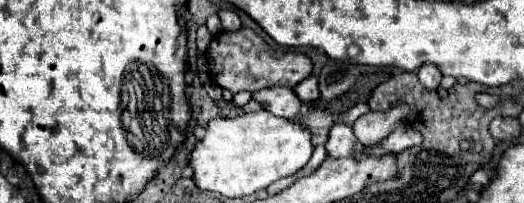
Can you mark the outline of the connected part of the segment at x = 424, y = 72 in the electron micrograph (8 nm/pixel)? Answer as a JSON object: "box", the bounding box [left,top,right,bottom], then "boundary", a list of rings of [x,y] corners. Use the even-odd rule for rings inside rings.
{"box":[418,63,442,89],"boundary":[[[424,63],[424,65],[418,69],[418,79],[420,79],[420,83],[422,83],[424,87],[428,87],[428,89],[438,89],[440,79],[442,79],[442,73],[440,73],[440,69],[438,69],[436,65]]]}

